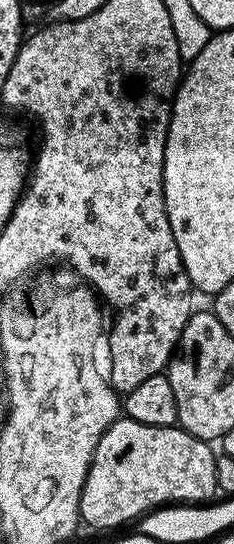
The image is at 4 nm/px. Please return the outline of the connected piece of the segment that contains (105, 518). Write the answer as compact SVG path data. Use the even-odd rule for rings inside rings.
M119 418L113 424L108 426L108 430L100 438L96 446L94 455L90 457L90 469L88 478L84 482L84 490L80 494L80 514L82 515L81 523L83 525L91 524L94 528L118 528L121 524L126 524L129 520L137 521L143 514L153 509L159 509L163 506L173 505L175 502L206 502L211 499L210 495L215 495L218 483L216 482L216 452L213 452L211 445L205 440L196 438L188 434L180 426L172 428L161 428L160 426L144 426L144 422L127 420Z

